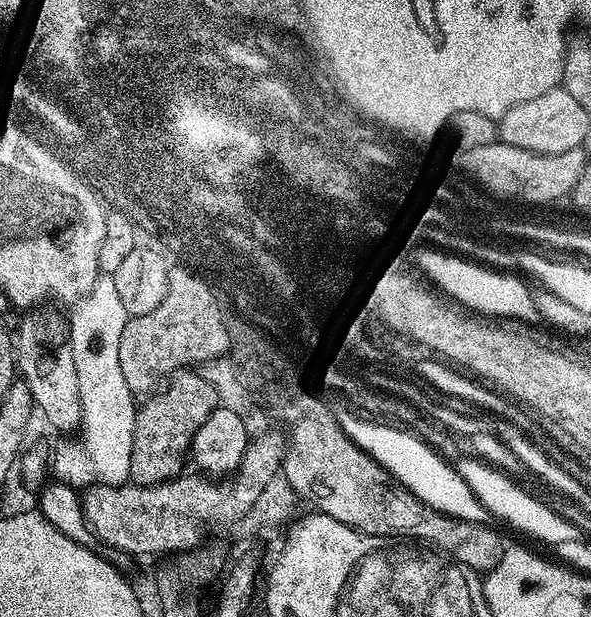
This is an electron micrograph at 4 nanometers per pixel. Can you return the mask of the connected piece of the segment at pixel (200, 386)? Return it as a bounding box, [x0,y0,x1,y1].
[130,369,220,487]

